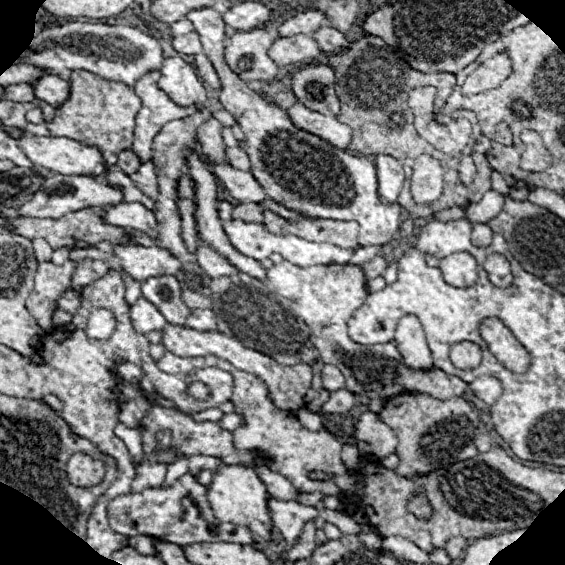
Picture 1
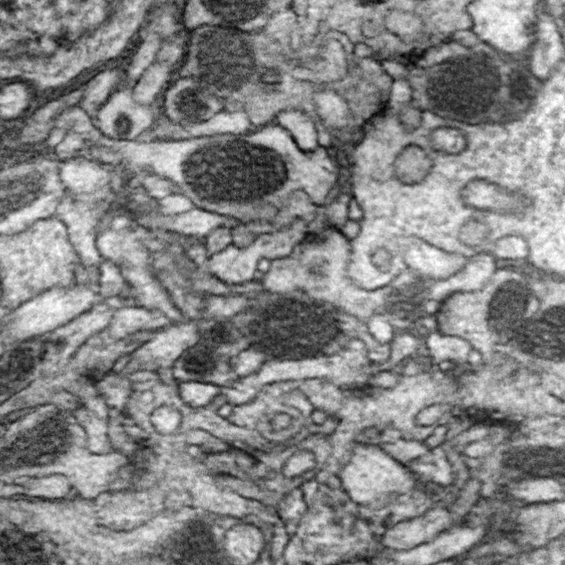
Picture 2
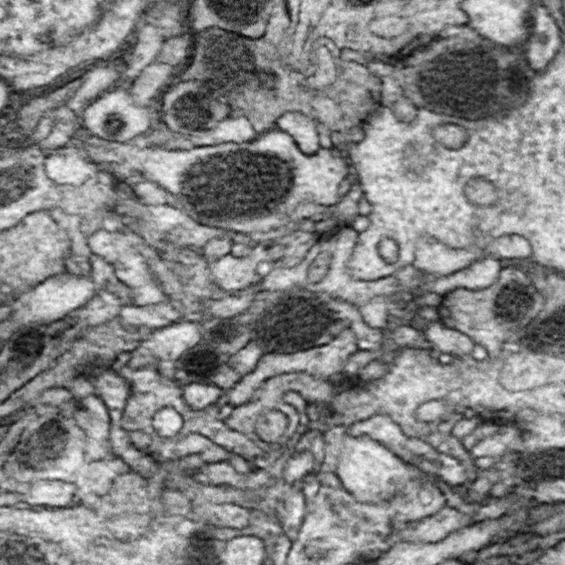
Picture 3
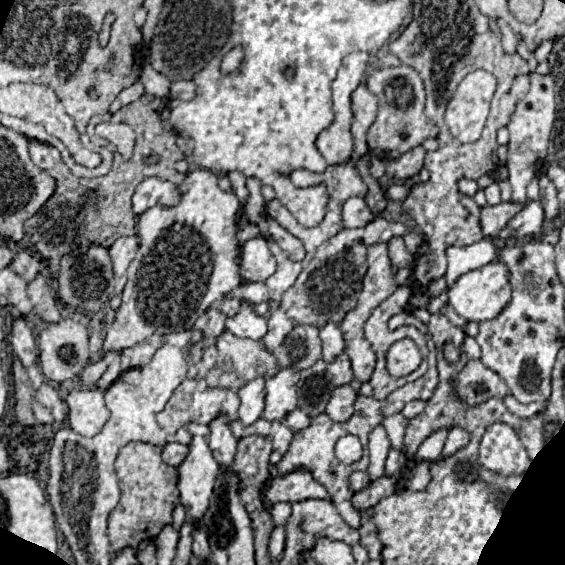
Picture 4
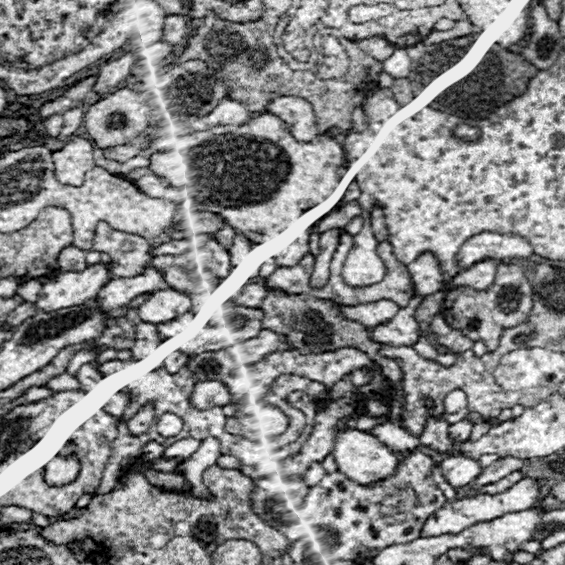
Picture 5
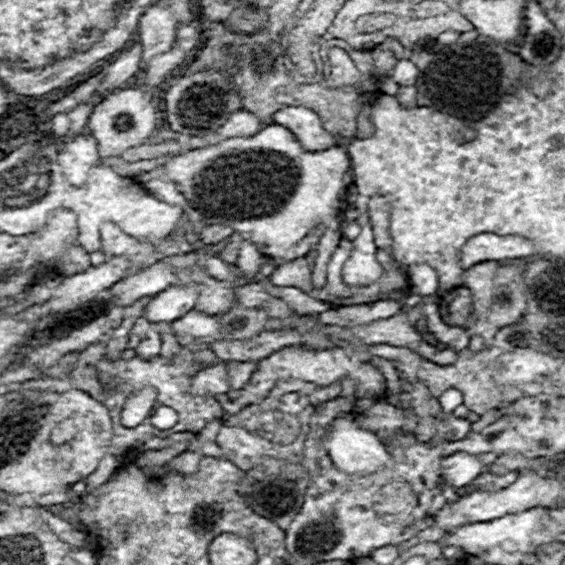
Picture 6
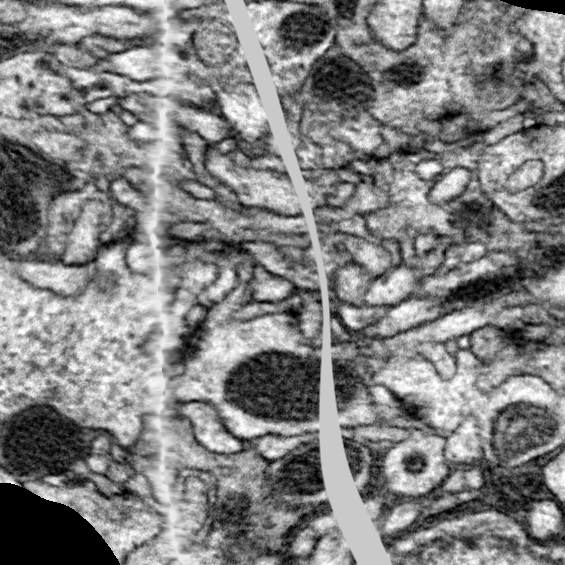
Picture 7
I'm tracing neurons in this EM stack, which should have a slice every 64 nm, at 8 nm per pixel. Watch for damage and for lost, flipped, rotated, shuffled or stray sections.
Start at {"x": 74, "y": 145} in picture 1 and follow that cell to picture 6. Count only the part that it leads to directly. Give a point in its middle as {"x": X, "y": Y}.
{"x": 78, "y": 289}

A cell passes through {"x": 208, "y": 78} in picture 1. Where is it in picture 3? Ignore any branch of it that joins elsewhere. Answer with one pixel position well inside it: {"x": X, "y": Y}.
{"x": 99, "y": 154}

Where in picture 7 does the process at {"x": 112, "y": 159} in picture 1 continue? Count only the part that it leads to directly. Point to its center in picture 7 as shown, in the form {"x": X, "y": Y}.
{"x": 559, "y": 364}

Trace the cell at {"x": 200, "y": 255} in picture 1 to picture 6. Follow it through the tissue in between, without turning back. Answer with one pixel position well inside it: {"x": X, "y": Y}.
{"x": 252, "y": 295}

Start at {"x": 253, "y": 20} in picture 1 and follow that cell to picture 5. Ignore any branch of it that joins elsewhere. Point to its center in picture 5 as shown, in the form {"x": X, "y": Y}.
{"x": 111, "y": 74}

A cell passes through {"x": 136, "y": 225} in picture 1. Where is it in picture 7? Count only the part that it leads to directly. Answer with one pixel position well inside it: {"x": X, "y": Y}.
{"x": 394, "y": 285}

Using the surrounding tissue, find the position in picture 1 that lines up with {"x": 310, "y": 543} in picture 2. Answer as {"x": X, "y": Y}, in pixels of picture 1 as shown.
{"x": 146, "y": 506}

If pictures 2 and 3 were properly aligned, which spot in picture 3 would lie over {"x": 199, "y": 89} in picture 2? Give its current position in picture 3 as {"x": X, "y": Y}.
{"x": 202, "y": 95}

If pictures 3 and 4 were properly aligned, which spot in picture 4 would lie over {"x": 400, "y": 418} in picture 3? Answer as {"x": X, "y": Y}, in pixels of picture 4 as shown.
{"x": 460, "y": 240}

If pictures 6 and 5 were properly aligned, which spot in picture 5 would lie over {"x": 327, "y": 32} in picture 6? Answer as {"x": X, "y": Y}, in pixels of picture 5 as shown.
{"x": 320, "y": 21}

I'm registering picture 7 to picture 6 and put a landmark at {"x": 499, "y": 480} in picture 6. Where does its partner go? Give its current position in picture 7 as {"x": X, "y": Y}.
{"x": 100, "y": 41}

